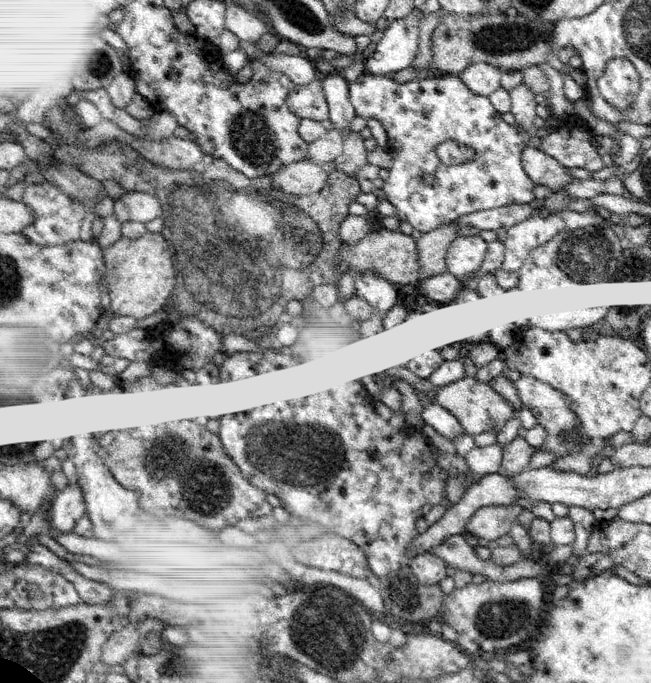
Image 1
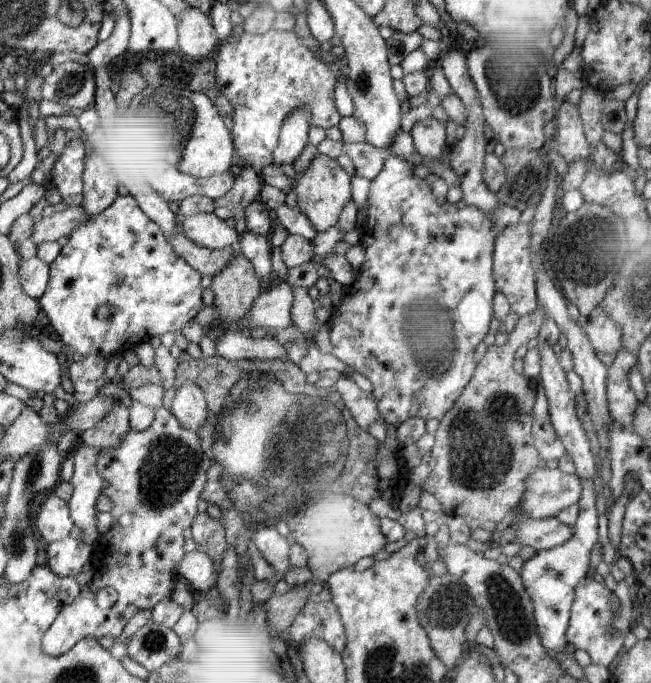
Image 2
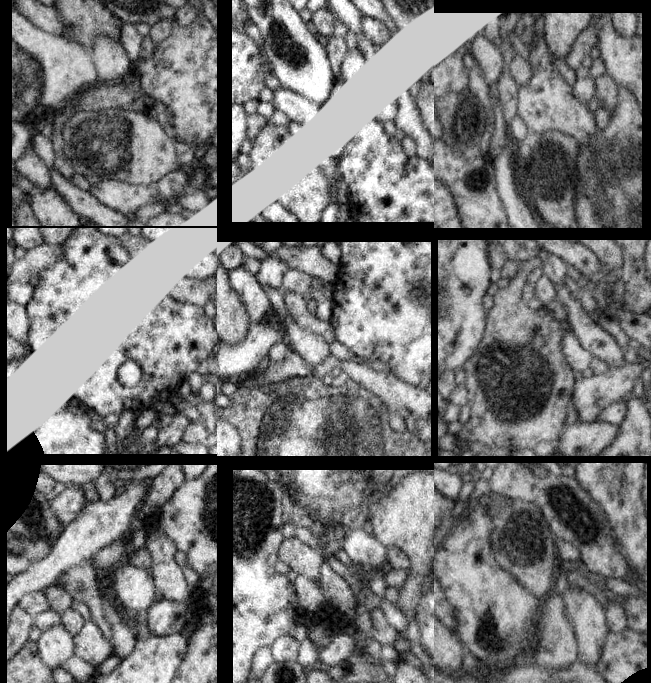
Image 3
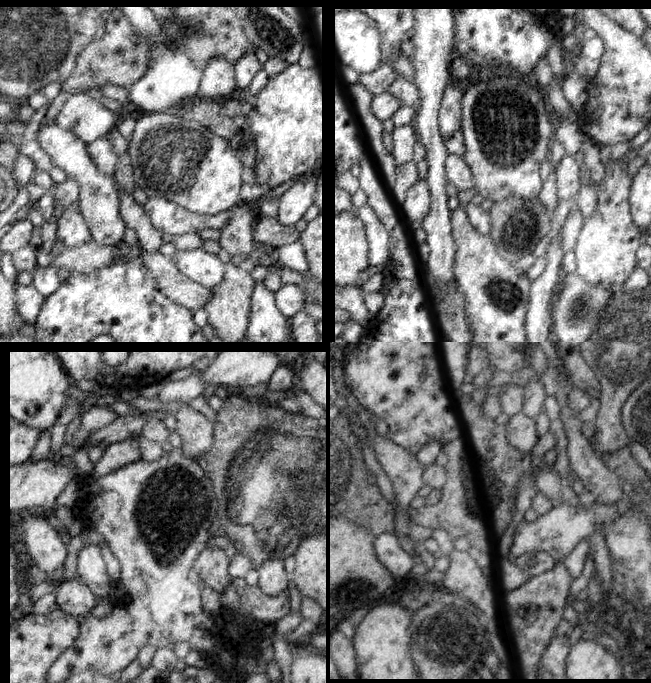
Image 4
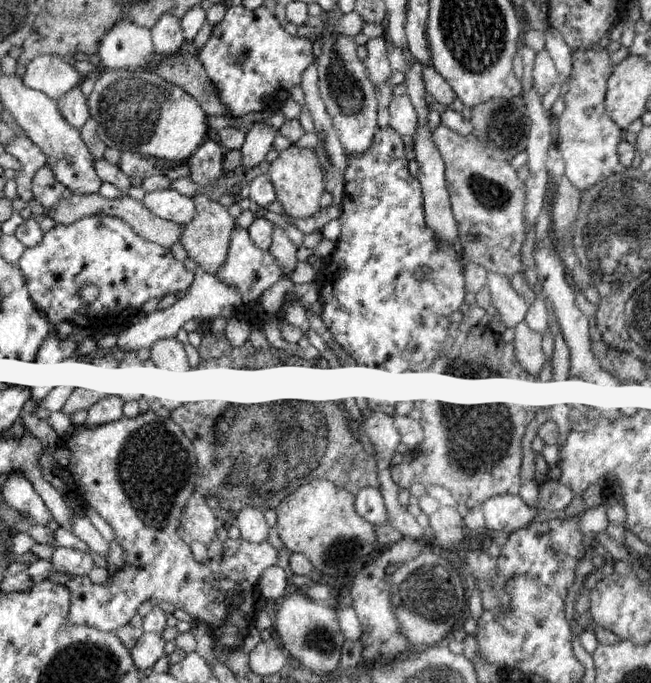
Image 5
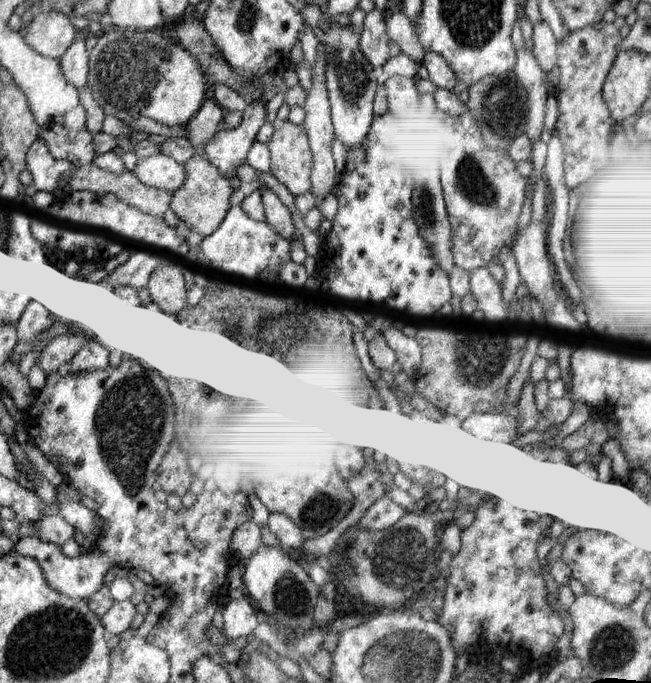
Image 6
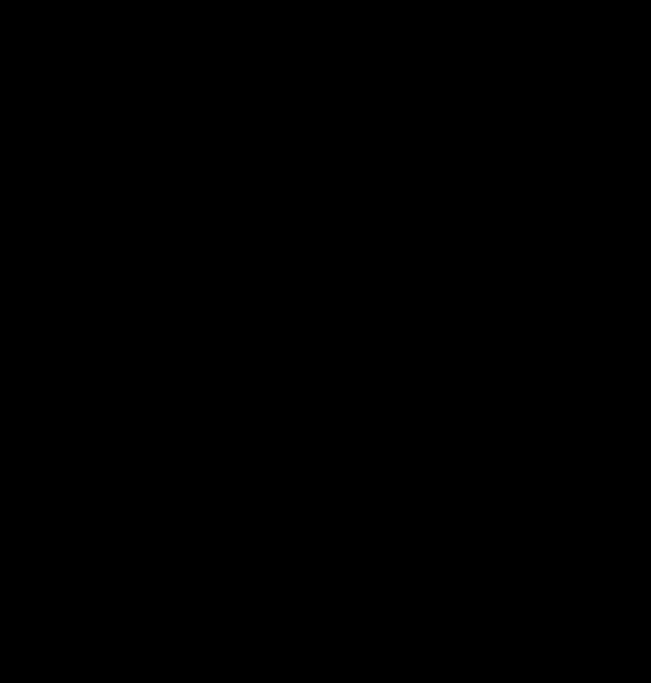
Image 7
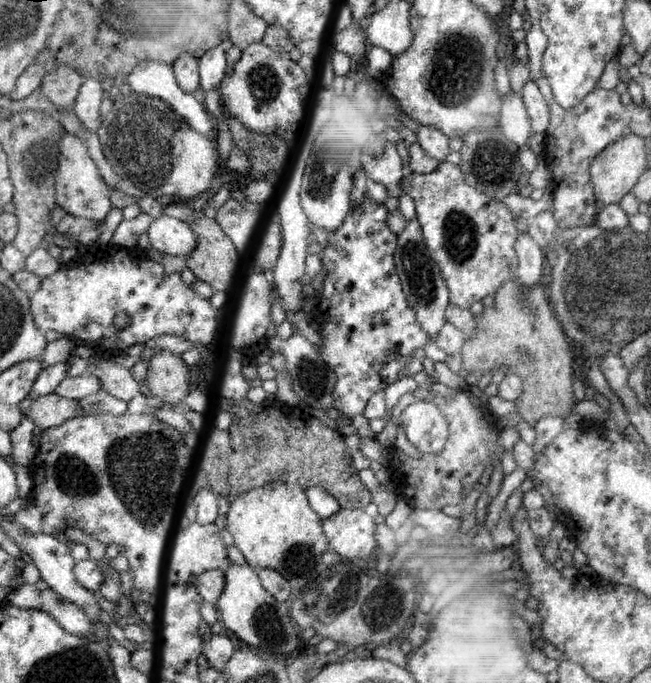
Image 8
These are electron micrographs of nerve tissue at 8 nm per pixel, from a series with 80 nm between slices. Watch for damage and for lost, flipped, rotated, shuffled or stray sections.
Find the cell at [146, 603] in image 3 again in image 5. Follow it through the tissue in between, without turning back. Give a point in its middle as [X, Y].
[18, 493]

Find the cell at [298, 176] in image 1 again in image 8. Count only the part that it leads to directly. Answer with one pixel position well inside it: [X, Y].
[167, 378]

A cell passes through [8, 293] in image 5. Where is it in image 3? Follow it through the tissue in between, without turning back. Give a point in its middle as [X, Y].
[62, 436]

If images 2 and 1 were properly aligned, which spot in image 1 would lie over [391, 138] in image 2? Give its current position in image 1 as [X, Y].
[498, 487]

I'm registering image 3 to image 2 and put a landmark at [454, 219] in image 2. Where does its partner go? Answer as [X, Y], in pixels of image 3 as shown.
[433, 167]

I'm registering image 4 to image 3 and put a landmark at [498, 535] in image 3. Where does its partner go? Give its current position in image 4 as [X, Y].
[425, 626]

